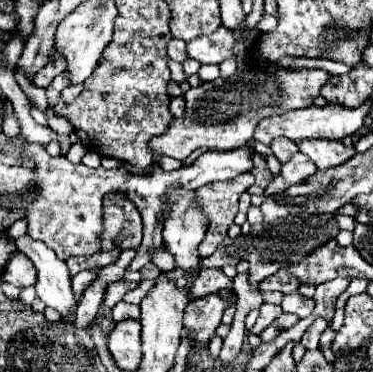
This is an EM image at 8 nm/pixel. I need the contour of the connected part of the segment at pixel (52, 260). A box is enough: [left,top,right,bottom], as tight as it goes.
[17,234,77,320]

